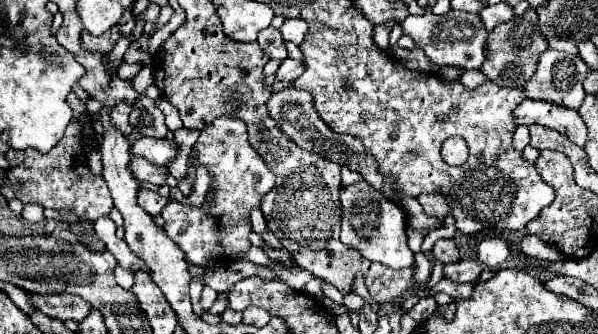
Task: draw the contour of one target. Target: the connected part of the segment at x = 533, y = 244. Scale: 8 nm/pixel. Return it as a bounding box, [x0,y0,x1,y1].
[522,235,566,261]

